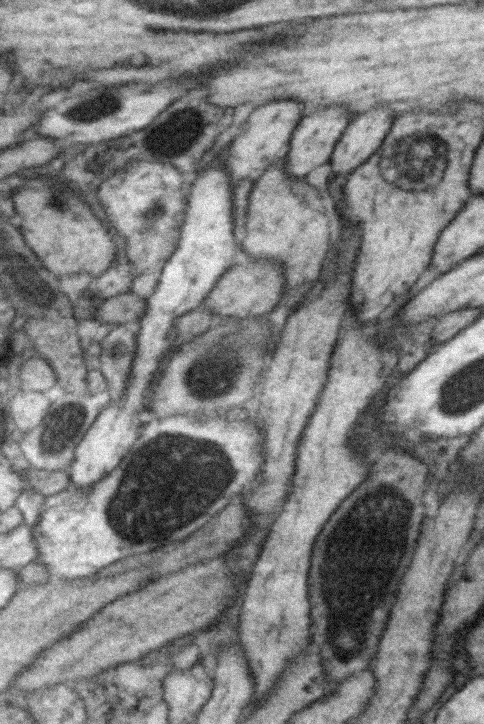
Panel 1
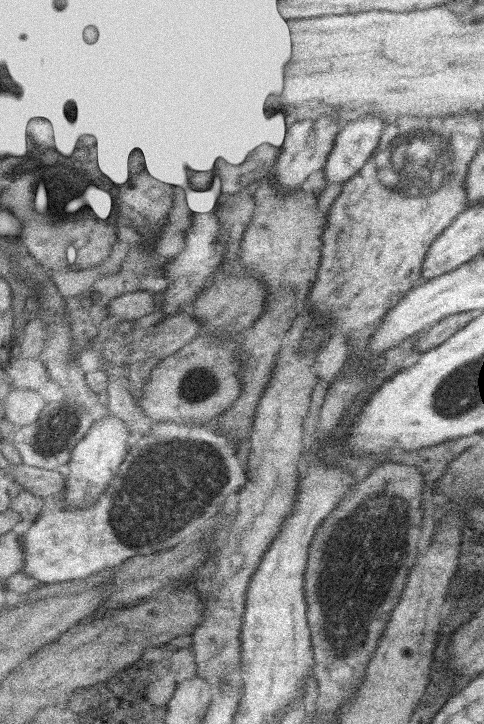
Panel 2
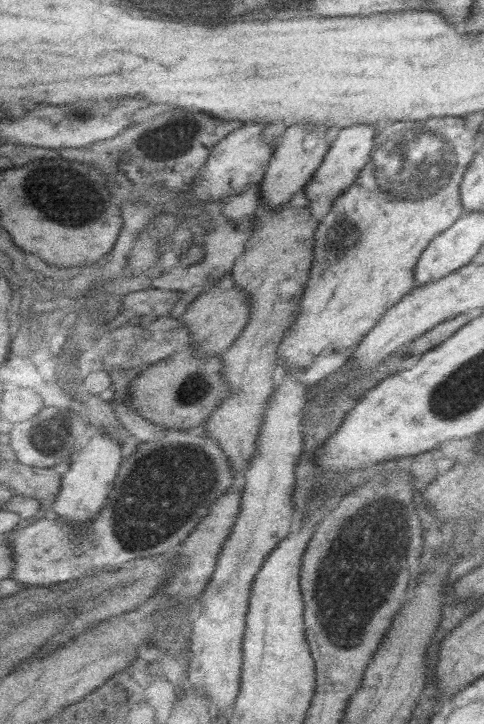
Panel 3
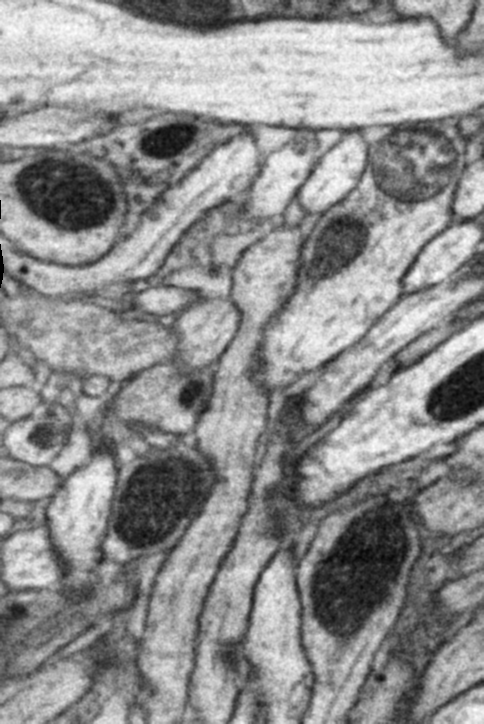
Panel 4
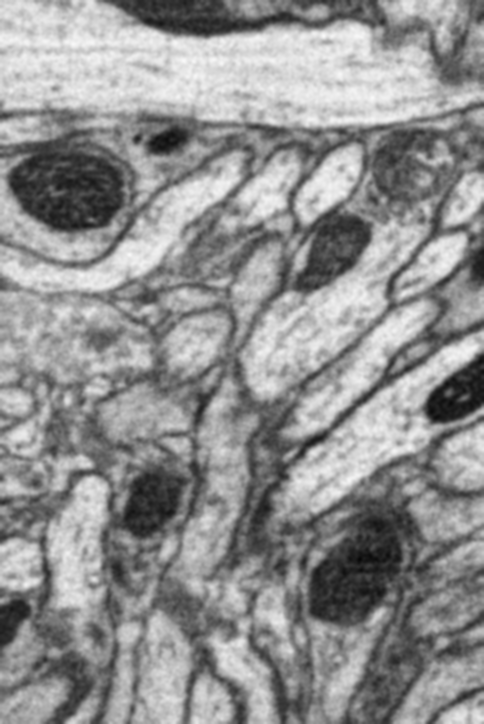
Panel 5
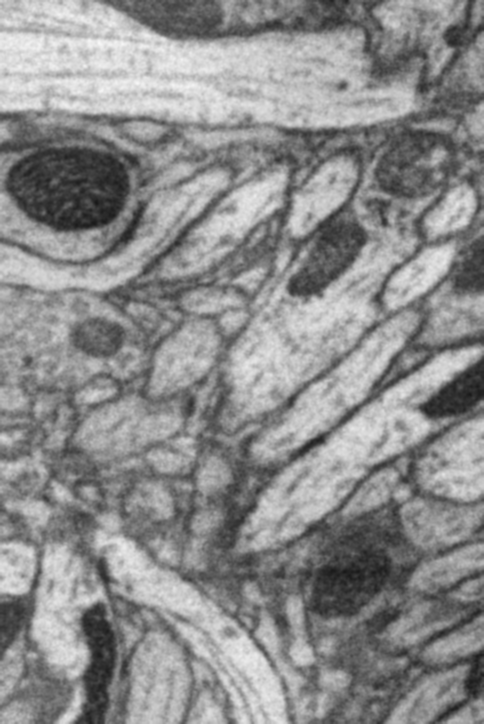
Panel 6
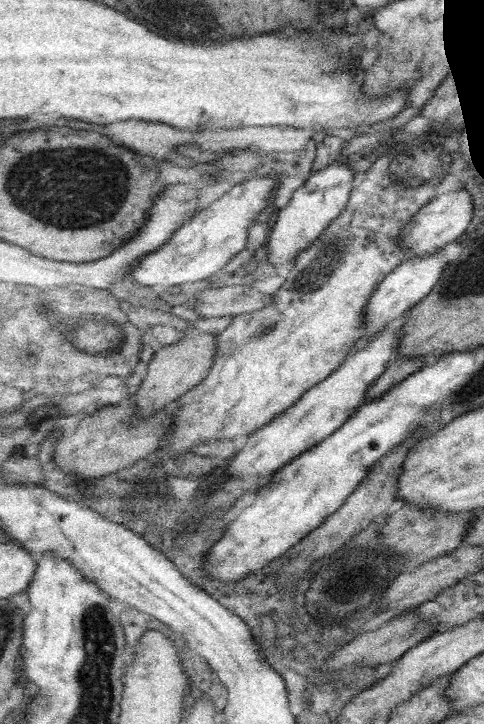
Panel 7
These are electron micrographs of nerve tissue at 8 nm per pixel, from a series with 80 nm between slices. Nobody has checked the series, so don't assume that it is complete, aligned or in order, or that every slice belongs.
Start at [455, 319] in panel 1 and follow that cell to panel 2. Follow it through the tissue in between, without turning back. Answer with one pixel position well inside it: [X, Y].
[441, 332]

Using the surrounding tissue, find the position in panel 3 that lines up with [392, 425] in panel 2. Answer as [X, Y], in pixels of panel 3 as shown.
[392, 425]

